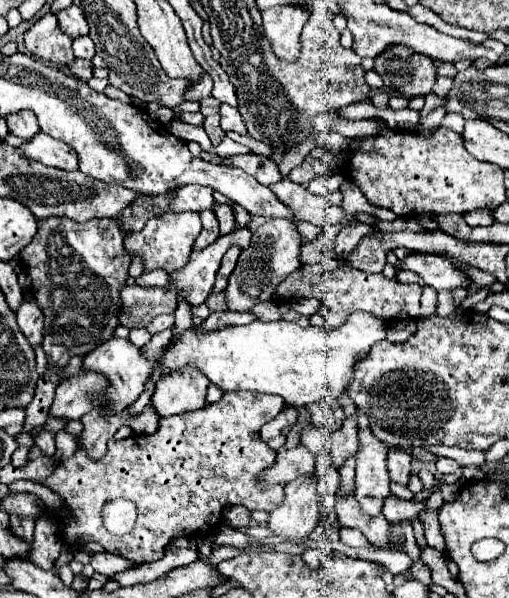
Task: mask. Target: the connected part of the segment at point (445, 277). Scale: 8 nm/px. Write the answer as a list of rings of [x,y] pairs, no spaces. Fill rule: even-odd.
[[[410,254],[404,260],[398,260],[400,270],[416,272],[424,284],[432,286],[434,290],[456,290],[456,288],[470,288],[472,280],[458,272],[446,258],[436,254]]]

